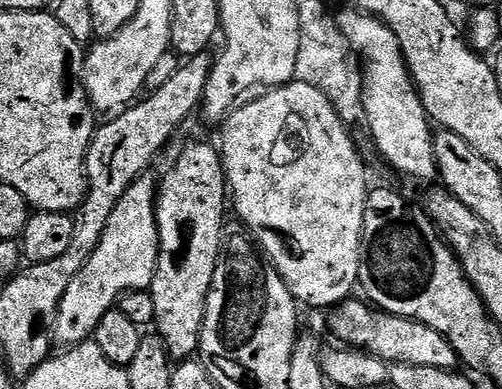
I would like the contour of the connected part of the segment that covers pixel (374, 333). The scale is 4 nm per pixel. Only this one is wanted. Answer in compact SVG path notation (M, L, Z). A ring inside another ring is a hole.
M350 299L333 306L329 317L329 329L333 332L334 342L350 349L362 349L365 353L374 353L379 359L403 365L422 365L436 369L456 370L459 358L455 347L431 327L406 317L396 317L386 313L364 300Z

